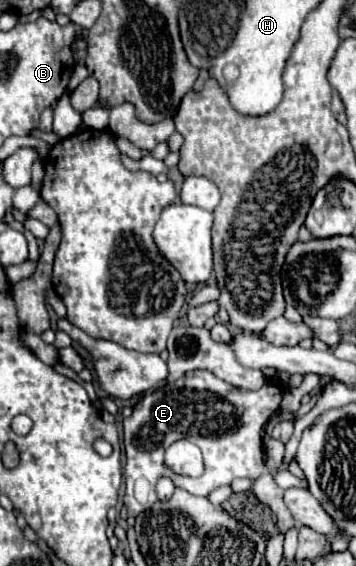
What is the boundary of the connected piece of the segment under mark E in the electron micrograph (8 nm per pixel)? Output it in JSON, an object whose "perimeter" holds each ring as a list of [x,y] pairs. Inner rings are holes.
{"perimeter":[[[191,371],[177,383],[165,385],[157,391],[145,393],[141,401],[133,407],[133,415],[123,421],[125,425],[125,453],[127,463],[123,469],[125,495],[123,503],[131,517],[149,509],[157,501],[155,483],[159,477],[171,477],[177,487],[207,497],[221,485],[229,485],[237,477],[257,479],[265,473],[263,463],[263,441],[261,431],[269,421],[269,413],[277,413],[285,389],[269,379],[259,391],[247,391],[231,387],[227,381],[211,375],[211,371]],[[187,377],[189,377],[189,403],[187,403]],[[207,397],[207,405],[205,405]],[[189,439],[203,451],[205,473],[197,479],[179,477],[173,473],[165,461],[165,449],[179,441]]]}

